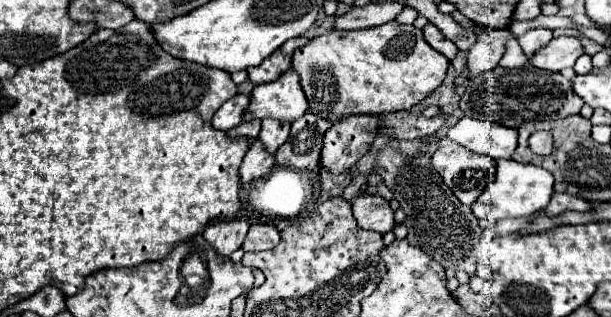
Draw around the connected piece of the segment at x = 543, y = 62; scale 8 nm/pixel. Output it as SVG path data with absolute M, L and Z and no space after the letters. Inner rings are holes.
M558 35L546 47L542 47L542 51L536 51L536 55L530 57L528 63L544 71L558 73L566 67L574 67L580 55L582 55L582 43L576 37Z

